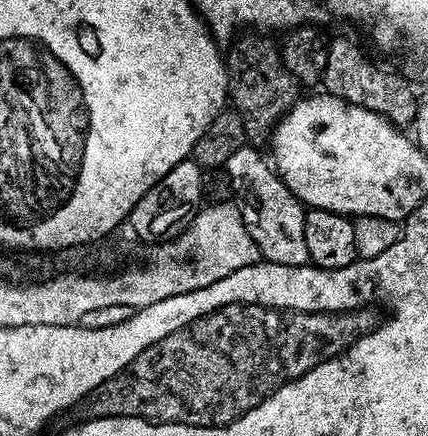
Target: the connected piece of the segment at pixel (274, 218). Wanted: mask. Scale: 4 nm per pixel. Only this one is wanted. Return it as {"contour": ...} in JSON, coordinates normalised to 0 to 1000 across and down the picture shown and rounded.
{"contour":[[[568,335],[533,362],[523,394],[537,401],[537,422],[565,438],[561,475],[579,537],[598,555],[605,589],[633,606],[701,610],[717,603],[724,587],[713,553],[713,500],[717,479],[673,436],[657,401],[586,335]]]}

